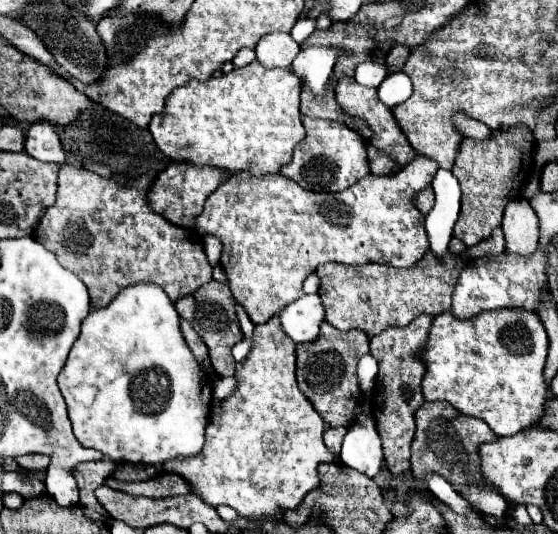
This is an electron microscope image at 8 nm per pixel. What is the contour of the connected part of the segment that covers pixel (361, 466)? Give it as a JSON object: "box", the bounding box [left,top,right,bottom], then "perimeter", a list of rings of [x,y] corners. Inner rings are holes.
{"box":[339,421,383,477],"perimeter":[[[371,421],[369,425],[353,425],[343,439],[339,459],[351,469],[375,477],[383,465],[383,447],[377,427]]]}

